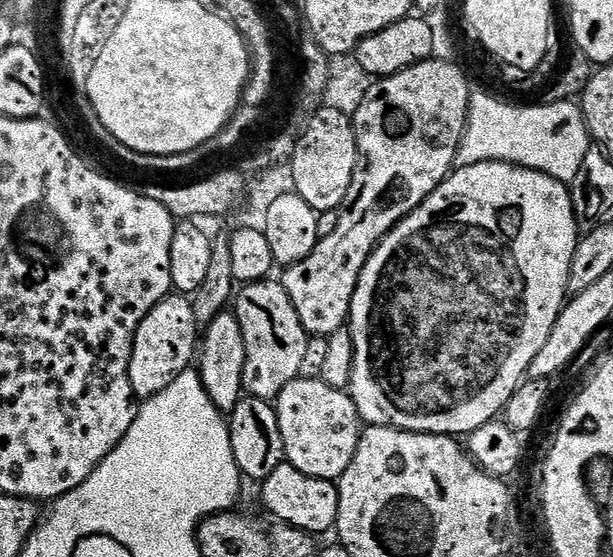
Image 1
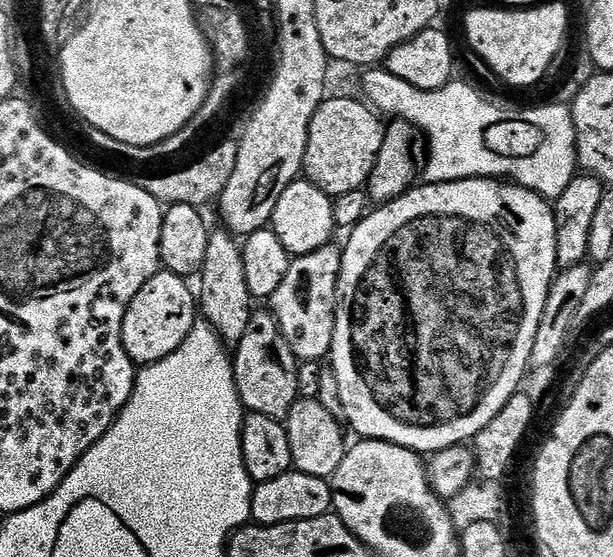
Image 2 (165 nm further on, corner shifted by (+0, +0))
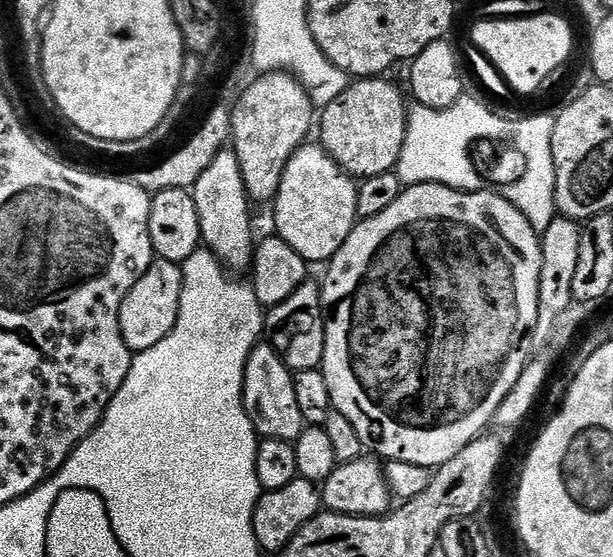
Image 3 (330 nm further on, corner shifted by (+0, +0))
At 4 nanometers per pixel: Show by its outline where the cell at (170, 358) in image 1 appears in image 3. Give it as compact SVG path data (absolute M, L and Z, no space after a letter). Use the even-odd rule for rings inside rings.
M156 258L146 274L142 274L138 282L134 282L130 294L126 294L120 307L120 329L126 346L133 354L150 350L150 346L156 346L174 328L174 322L178 318L183 277L181 265Z

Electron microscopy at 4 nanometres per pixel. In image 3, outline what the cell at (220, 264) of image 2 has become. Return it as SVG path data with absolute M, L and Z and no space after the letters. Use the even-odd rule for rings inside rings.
M225 150L206 166L202 178L190 189L194 198L194 206L198 206L198 222L203 247L213 252L225 269L247 269L254 255L254 239L252 240L252 212L246 184L242 178L242 170L238 166L236 153Z

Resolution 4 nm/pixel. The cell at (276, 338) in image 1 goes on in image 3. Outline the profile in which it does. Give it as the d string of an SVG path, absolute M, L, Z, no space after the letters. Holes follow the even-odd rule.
M267 342L257 343L256 349L252 351L246 362L246 370L244 371L244 409L250 422L256 428L257 437L294 442L304 433L306 425L294 398L293 375L284 365L279 354L273 350L271 344Z

